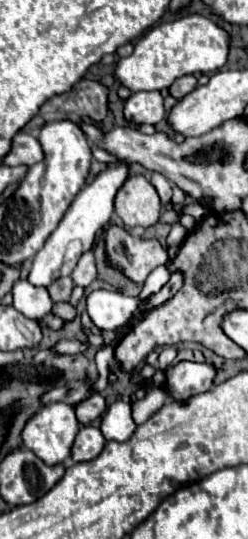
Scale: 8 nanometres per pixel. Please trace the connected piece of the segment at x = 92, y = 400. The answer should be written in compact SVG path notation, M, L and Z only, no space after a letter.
M95 393L95 395L91 395L87 401L83 401L83 403L79 403L79 405L75 407L77 421L79 421L81 425L89 425L93 419L101 417L101 415L105 413L105 409L107 409L107 403L105 403L103 395Z

